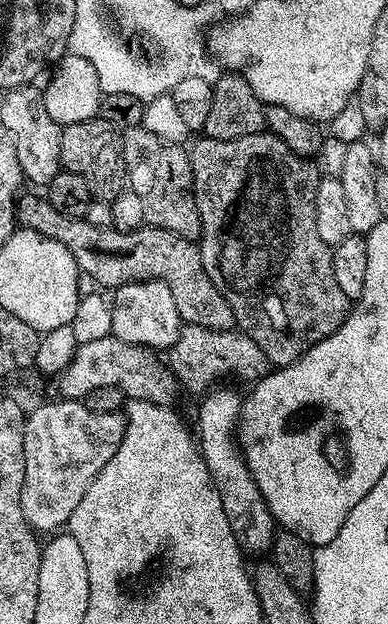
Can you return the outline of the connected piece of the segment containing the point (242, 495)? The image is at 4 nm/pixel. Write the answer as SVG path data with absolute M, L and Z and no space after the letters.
M221 388L210 389L200 399L201 411L197 414L198 431L196 430L199 435L199 453L205 459L215 488L223 500L227 524L231 524L234 532L241 533L239 541L248 553L250 550L251 553L257 554L253 556L265 556L273 549L275 523L267 508L267 500L263 500L263 492L249 470L249 463L246 462L244 454L241 453L239 423L243 398L233 390L217 389Z

